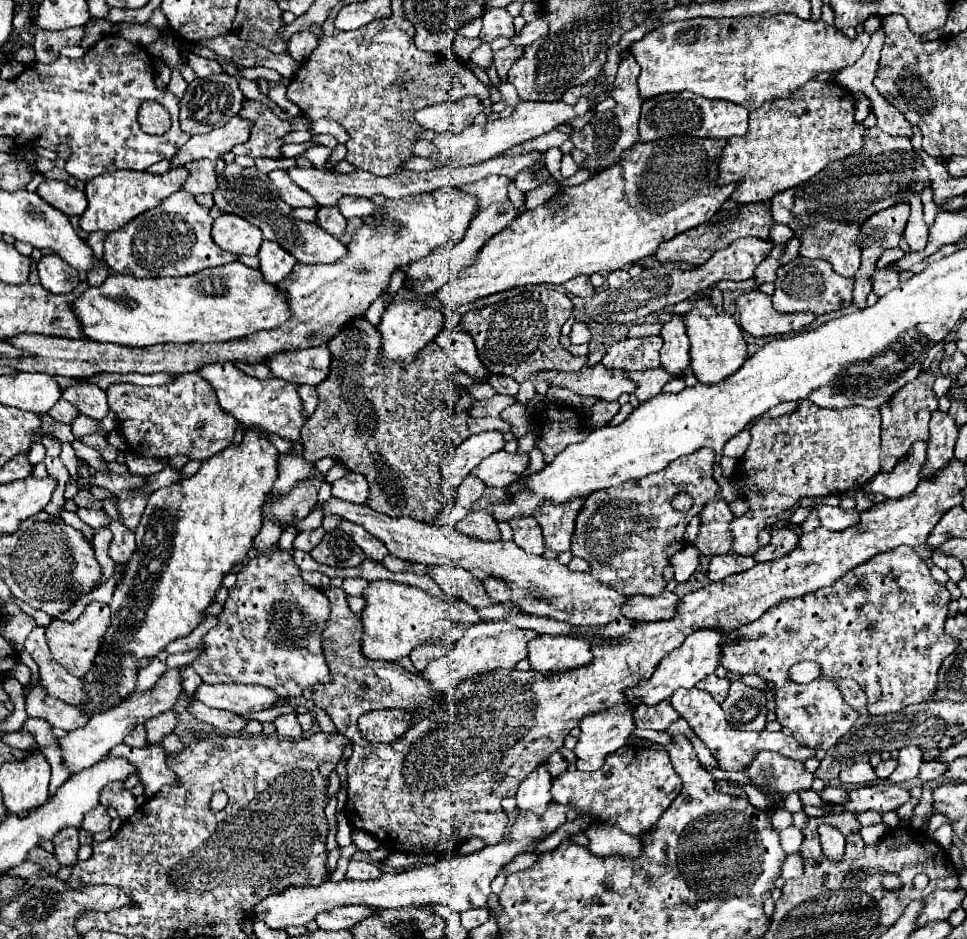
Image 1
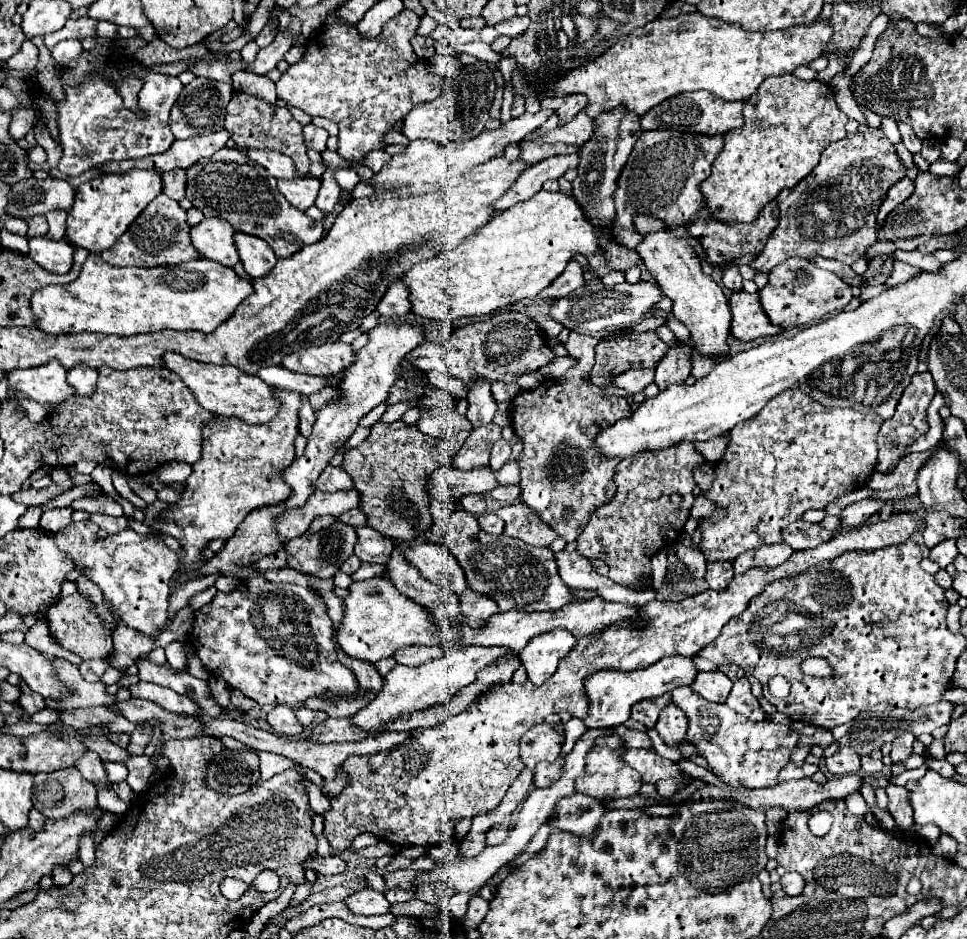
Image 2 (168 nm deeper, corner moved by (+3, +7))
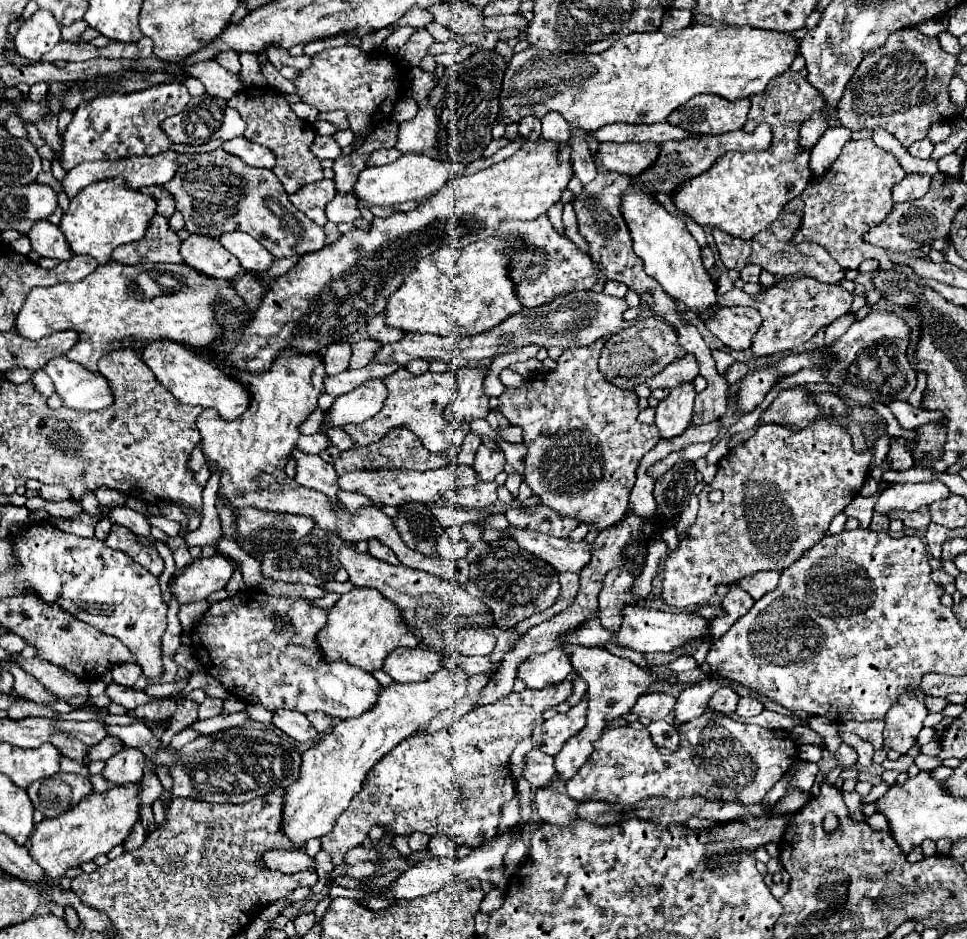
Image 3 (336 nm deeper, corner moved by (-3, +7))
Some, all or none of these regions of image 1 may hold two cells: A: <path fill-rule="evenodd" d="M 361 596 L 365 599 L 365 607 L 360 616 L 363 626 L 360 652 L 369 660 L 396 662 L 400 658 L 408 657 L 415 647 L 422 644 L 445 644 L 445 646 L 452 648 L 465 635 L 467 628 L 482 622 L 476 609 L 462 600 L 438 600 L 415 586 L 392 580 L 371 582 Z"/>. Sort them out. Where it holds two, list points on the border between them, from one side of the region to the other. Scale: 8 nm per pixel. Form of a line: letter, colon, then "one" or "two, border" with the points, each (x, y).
A: one

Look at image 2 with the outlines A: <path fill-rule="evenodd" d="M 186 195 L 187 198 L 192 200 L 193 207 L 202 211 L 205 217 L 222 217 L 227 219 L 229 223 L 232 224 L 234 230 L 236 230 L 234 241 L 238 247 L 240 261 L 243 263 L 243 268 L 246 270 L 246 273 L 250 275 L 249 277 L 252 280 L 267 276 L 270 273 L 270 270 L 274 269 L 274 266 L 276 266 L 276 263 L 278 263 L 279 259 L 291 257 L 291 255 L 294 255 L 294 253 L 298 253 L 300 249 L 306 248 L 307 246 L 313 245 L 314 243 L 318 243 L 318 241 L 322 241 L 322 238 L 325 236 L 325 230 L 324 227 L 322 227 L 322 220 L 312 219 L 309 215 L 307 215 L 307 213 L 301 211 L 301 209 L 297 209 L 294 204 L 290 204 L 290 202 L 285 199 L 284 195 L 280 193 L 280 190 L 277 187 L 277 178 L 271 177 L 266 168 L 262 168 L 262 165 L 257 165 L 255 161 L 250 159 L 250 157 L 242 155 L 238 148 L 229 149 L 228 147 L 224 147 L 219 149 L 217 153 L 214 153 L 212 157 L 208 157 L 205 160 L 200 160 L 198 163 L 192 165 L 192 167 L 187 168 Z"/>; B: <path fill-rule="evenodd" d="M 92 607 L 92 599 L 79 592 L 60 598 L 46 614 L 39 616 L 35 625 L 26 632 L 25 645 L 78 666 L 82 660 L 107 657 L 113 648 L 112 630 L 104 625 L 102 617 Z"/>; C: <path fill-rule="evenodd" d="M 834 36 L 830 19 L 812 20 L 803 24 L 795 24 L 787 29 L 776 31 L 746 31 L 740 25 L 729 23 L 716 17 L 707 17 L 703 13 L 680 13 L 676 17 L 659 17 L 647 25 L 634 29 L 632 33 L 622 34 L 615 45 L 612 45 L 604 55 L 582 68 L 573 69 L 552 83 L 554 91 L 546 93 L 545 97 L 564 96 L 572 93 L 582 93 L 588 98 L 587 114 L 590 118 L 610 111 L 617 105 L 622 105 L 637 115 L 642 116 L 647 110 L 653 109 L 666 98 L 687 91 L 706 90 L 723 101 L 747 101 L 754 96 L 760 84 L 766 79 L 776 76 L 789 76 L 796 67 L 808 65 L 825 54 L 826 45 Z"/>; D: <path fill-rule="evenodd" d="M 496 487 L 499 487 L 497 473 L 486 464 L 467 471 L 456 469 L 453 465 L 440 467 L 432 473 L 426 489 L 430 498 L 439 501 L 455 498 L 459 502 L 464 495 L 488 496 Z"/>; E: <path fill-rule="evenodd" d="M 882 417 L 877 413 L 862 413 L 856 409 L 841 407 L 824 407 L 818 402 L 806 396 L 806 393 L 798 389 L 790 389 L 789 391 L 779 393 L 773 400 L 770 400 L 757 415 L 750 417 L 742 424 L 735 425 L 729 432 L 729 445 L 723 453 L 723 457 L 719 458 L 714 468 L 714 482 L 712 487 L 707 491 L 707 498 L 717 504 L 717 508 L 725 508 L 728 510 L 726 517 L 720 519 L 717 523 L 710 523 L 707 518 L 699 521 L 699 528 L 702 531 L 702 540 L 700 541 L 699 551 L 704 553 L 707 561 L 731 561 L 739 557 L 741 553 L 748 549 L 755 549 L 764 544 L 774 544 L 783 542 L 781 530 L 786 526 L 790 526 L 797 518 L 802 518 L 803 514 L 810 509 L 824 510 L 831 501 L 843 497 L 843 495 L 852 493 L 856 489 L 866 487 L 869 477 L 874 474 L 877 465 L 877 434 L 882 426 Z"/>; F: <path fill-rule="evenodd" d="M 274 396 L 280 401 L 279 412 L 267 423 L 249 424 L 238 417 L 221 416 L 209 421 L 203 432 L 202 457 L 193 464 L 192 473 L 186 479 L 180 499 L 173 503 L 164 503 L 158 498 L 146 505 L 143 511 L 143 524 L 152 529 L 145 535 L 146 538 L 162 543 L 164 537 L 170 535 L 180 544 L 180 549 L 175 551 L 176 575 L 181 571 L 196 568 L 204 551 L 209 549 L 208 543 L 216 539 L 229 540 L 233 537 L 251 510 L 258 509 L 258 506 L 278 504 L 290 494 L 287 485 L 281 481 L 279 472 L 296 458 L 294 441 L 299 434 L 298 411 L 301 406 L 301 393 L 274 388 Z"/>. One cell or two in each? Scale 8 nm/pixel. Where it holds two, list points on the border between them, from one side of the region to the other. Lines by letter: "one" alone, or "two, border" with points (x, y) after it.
A: two, border (236, 232), (241, 231), (259, 236), (279, 258)
B: two, border (44, 616), (48, 632), (54, 640), (83, 659)
C: one
D: one
E: one
F: one

